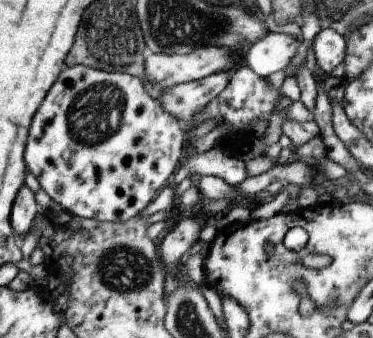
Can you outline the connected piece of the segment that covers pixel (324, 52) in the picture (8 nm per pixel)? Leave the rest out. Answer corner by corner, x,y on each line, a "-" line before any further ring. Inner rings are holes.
333,26
316,36
313,43
317,64
327,74
346,59
347,40
342,29

